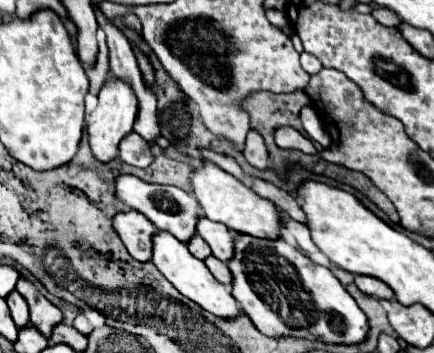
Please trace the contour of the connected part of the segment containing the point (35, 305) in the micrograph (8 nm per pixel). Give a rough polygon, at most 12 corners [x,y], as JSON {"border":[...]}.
{"border":[[19,277],[17,291],[29,305],[33,325],[49,337],[63,313],[33,283]]}

